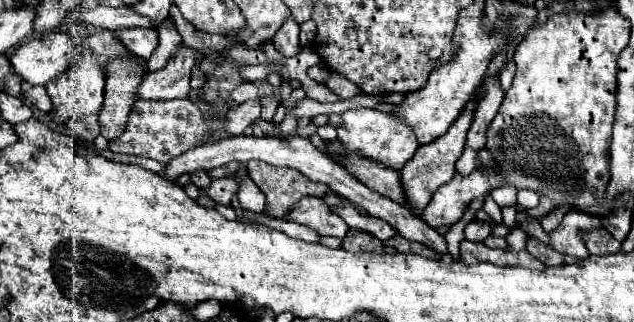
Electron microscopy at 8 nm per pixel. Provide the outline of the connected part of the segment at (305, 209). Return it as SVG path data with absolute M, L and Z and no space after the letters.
M301 198L295 202L291 214L287 214L285 220L309 226L319 236L343 238L349 230L349 226L337 214L333 214L321 198Z

